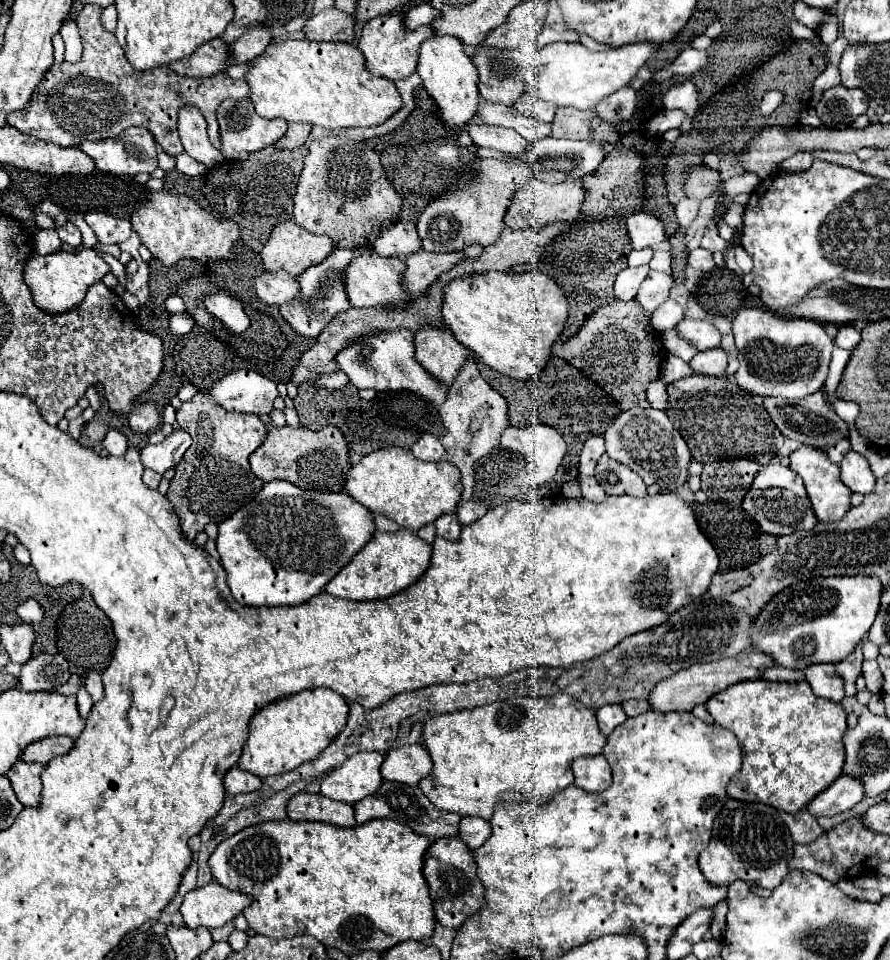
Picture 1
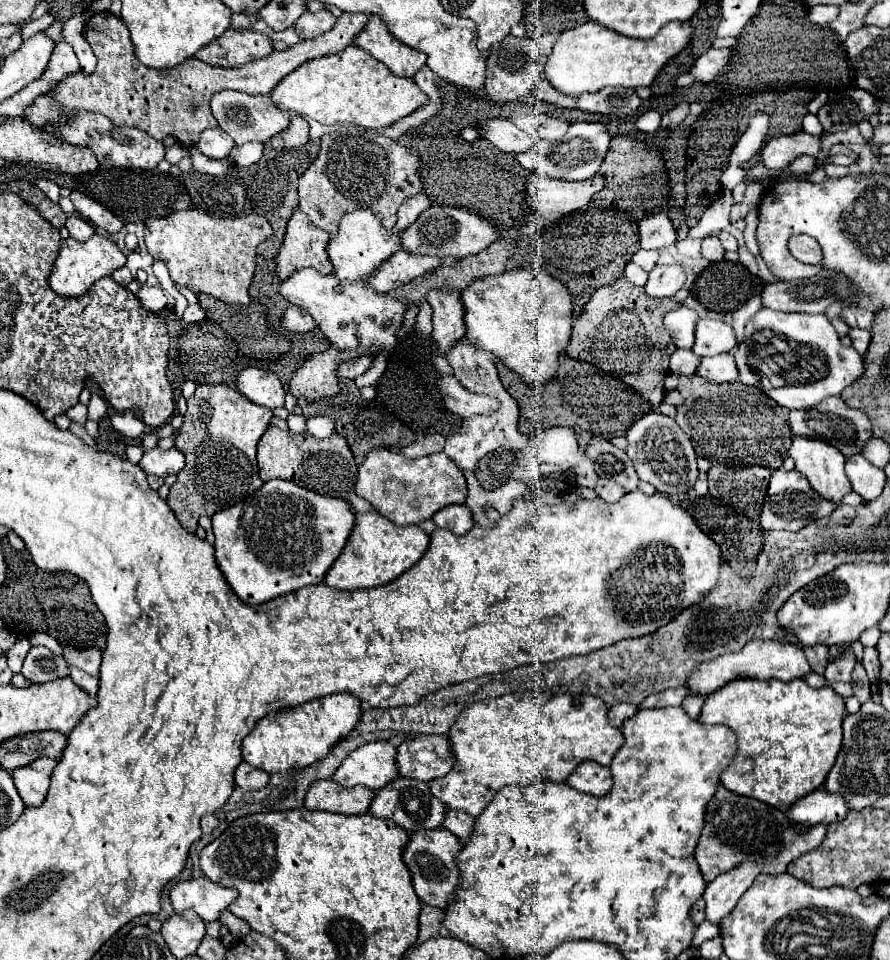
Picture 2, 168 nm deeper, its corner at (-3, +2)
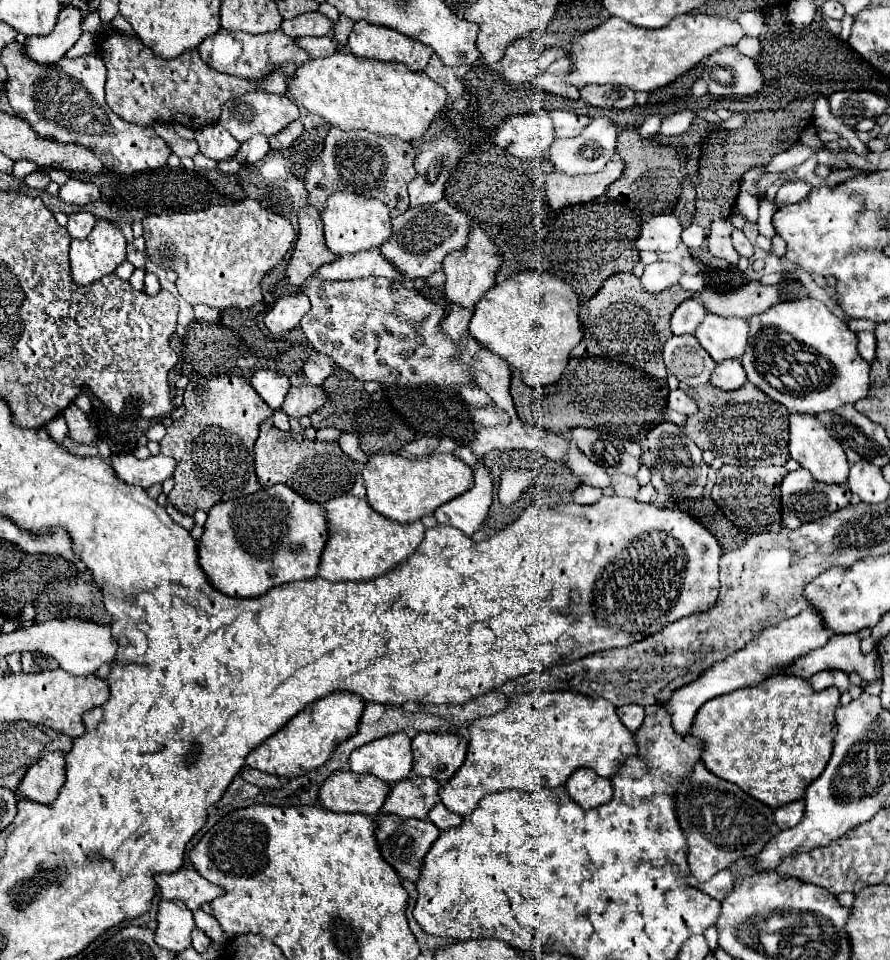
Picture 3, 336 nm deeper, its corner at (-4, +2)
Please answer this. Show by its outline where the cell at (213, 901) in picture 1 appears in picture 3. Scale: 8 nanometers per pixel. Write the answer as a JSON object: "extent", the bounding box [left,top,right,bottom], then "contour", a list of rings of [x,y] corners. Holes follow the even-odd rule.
{"extent":[154,866,224,910],"contour":[[[182,866],[172,874],[156,874],[154,880],[166,900],[182,900],[190,910],[198,910],[204,902],[224,894],[220,886],[202,878],[194,868]]]}

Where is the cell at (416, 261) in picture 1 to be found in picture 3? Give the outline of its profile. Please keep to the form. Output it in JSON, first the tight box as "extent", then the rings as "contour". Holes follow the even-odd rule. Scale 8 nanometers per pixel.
{"extent":[314,250,402,282],"contour":[[[366,250],[358,254],[348,254],[348,258],[338,258],[326,266],[320,266],[314,276],[322,282],[354,280],[364,276],[384,276],[390,280],[402,280],[402,274],[386,258],[382,258],[378,250]]]}

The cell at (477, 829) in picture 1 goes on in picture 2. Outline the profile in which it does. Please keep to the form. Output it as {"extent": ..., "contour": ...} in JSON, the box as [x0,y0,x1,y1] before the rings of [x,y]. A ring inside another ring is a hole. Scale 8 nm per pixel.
{"extent":[443,810,475,840],"contour":[[[447,810],[443,828],[447,828],[451,834],[455,834],[459,840],[469,840],[469,834],[473,834],[473,826],[475,826],[475,818],[465,814],[463,810]]]}

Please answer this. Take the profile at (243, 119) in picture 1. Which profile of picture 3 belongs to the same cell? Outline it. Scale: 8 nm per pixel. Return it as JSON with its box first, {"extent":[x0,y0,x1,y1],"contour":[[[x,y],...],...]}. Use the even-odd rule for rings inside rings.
{"extent":[220,92,300,142],"contour":[[[248,92],[242,94],[240,98],[228,100],[222,106],[222,114],[220,114],[220,124],[238,140],[238,142],[246,142],[256,134],[264,134],[264,136],[274,136],[280,130],[284,130],[292,120],[296,120],[300,116],[298,106],[284,94],[270,94],[270,92]]]}

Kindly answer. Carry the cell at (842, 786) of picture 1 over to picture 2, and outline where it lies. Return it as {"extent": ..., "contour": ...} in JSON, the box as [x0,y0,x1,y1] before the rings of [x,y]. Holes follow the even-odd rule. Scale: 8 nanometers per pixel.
{"extent":[789,788,849,826],"contour":[[[819,788],[811,792],[809,796],[797,800],[789,814],[789,820],[803,824],[803,826],[813,826],[813,824],[831,824],[831,822],[841,822],[849,812],[849,804],[841,794],[833,794],[825,788]]]}

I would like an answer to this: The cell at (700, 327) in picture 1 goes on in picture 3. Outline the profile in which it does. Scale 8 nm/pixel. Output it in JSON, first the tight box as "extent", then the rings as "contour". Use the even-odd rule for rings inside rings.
{"extent":[694,314,748,364],"contour":[[[706,314],[694,336],[718,364],[728,358],[742,358],[748,342],[748,322],[744,318],[722,318]]]}

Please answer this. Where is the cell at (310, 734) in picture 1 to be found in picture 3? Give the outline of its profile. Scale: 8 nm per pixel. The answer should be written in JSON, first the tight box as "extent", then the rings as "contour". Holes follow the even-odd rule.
{"extent":[246,692,366,778],"contour":[[[352,692],[330,694],[322,700],[306,706],[292,720],[288,720],[288,724],[282,726],[274,736],[266,738],[258,748],[254,748],[248,754],[246,764],[256,770],[280,776],[280,778],[294,778],[294,776],[306,774],[310,770],[316,770],[326,760],[330,760],[334,750],[344,740],[348,740],[352,734],[356,734],[364,706],[366,706],[366,702],[358,694],[352,694]]]}

